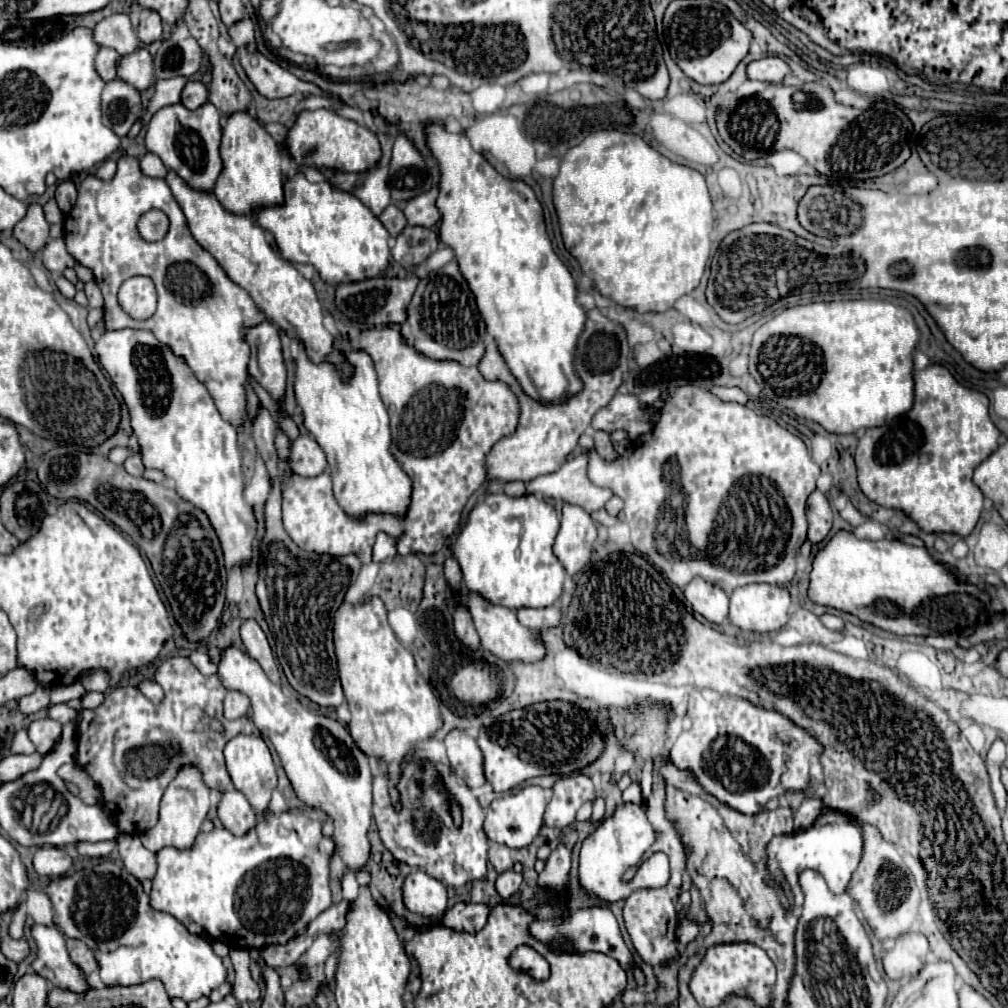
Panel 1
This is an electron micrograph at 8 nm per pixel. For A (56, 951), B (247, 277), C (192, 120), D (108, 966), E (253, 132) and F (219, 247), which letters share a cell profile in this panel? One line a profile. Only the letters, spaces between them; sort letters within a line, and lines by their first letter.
A
B F
C
D
E

